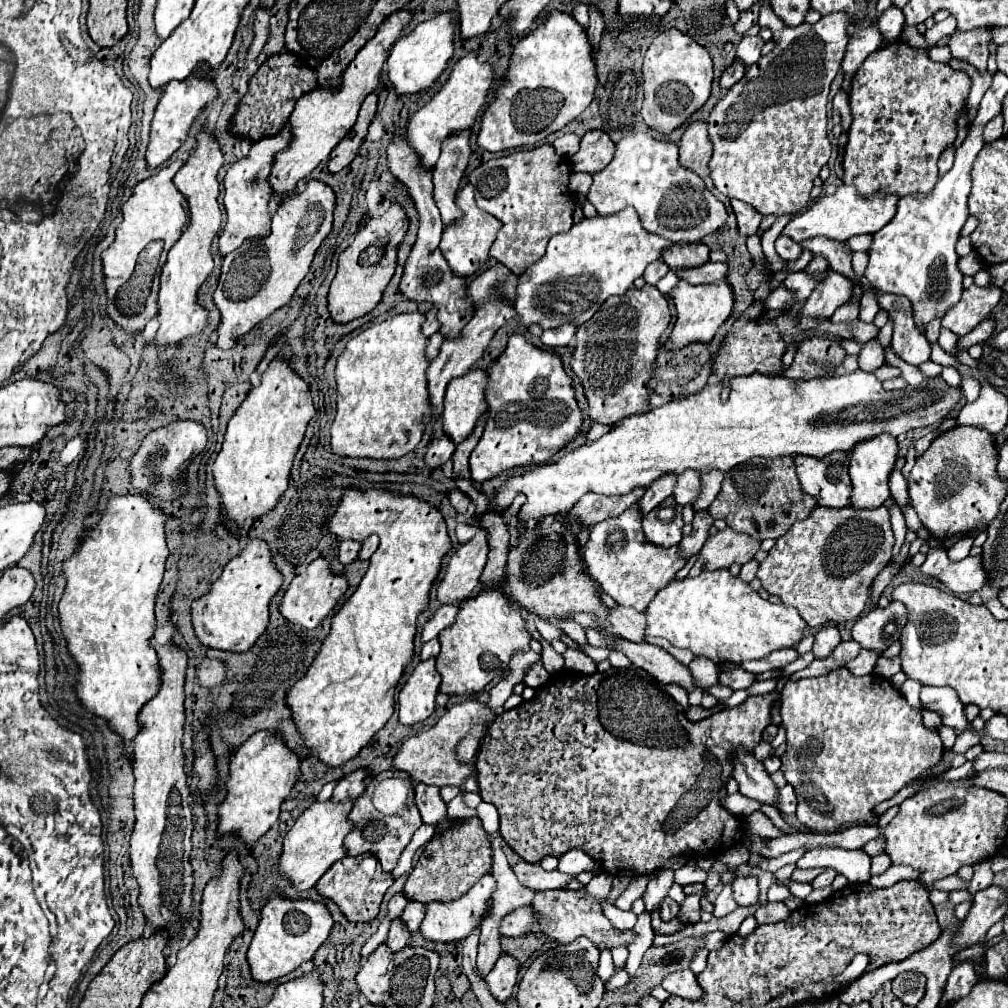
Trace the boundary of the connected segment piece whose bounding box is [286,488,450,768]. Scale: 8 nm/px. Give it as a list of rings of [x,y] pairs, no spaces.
[[[348,488],[327,526],[339,540],[363,541],[370,534],[378,534],[380,538],[380,546],[370,558],[368,572],[364,574],[358,590],[350,596],[350,618],[336,614],[336,620],[342,618],[342,624],[332,626],[304,678],[300,678],[290,692],[286,690],[286,706],[292,712],[304,744],[316,752],[326,766],[338,768],[352,760],[372,740],[372,736],[382,730],[394,712],[394,692],[398,680],[414,656],[416,618],[428,606],[428,592],[440,572],[442,556],[450,550],[450,538],[446,522],[434,506],[414,496],[400,496],[384,490],[360,492],[356,488]]]

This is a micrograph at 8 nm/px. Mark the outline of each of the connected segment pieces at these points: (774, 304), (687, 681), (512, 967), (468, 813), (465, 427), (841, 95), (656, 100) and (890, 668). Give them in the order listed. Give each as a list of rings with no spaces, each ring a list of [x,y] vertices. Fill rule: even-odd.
[[[780,286],[778,290],[774,290],[774,292],[766,298],[766,308],[778,310],[782,304],[786,304],[786,302],[790,302],[790,300],[792,300],[792,292],[786,290],[784,286]]]
[[[618,636],[614,638],[616,638],[614,650],[622,650],[632,664],[650,672],[660,684],[678,684],[686,688],[686,692],[692,692],[696,688],[690,670],[684,664],[680,664],[674,656],[670,656],[666,650],[654,644],[634,644]]]
[[[502,954],[498,958],[496,966],[492,968],[492,972],[486,976],[486,984],[488,984],[490,994],[500,1004],[504,1004],[512,996],[516,982],[518,982],[518,962],[516,962],[516,958]]]
[[[458,794],[454,800],[448,802],[448,818],[452,820],[470,820],[476,816],[474,808],[468,808],[462,800],[462,794]]]
[[[470,370],[470,374],[454,378],[446,386],[442,428],[454,444],[460,444],[474,430],[478,418],[488,410],[484,398],[486,382],[488,374],[484,370]]]
[[[840,90],[833,98],[833,109],[839,112],[841,123],[850,123],[850,125],[841,125],[842,131],[847,132],[852,123],[852,116],[849,107],[848,95],[843,90]]]
[[[666,30],[658,34],[644,58],[644,122],[660,132],[670,134],[680,128],[696,110],[704,106],[712,88],[712,58],[704,46],[678,30]]]
[[[899,655],[891,659],[880,656],[874,668],[874,673],[878,674],[878,676],[884,676],[885,678],[889,679],[891,676],[901,670],[902,667]]]

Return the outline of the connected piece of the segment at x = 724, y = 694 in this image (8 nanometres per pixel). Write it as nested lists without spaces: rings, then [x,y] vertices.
[[[714,684],[710,688],[702,688],[706,694],[712,694],[716,700],[726,700],[732,696],[732,688],[728,686],[722,686],[722,684]]]

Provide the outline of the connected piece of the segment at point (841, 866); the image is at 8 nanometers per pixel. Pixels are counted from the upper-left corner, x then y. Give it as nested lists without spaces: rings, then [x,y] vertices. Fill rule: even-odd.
[[[822,846],[808,850],[798,862],[796,868],[834,868],[838,874],[844,874],[848,882],[862,884],[870,880],[870,856],[862,850],[842,850],[838,846]]]

